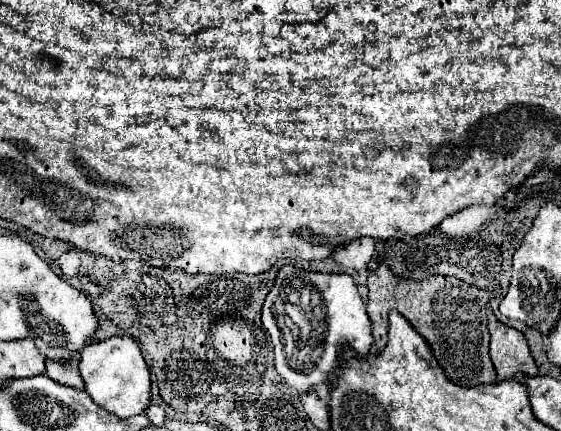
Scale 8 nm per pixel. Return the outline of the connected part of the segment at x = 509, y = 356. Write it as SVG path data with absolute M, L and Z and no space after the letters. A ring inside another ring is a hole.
M487 306L487 316L491 328L491 358L495 364L497 380L509 380L517 372L535 376L537 366L533 362L523 332L499 322L491 306Z

